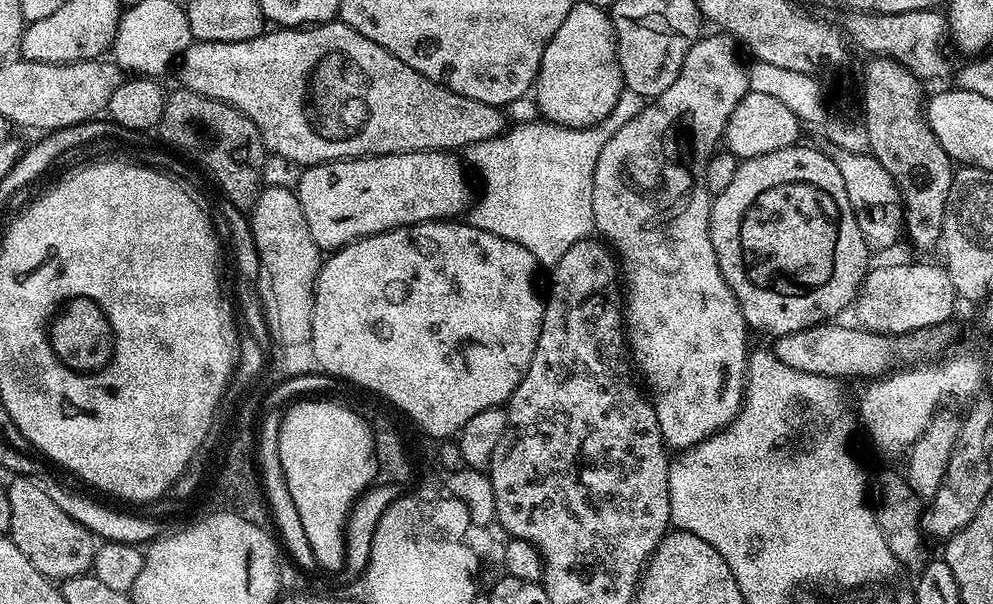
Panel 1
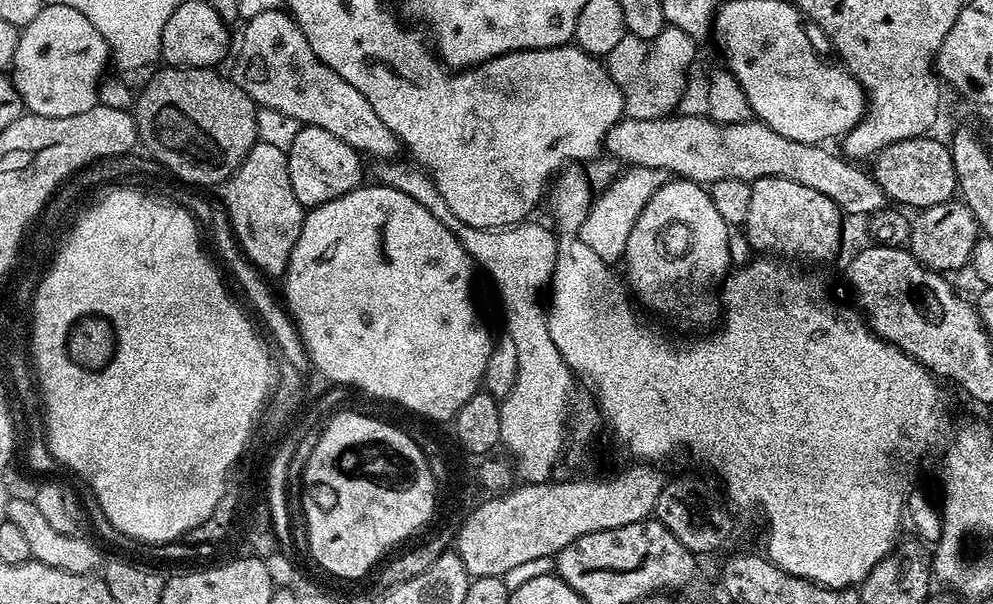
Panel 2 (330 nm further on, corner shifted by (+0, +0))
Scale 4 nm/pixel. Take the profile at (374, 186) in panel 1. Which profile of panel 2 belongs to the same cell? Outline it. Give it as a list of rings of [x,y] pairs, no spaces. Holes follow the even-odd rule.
[[[310,125],[301,127],[292,145],[287,148],[290,186],[294,186],[294,195],[305,209],[316,208],[330,202],[350,190],[361,187],[365,179],[364,168],[360,165],[361,153],[352,149],[342,139],[336,138],[327,130]]]

